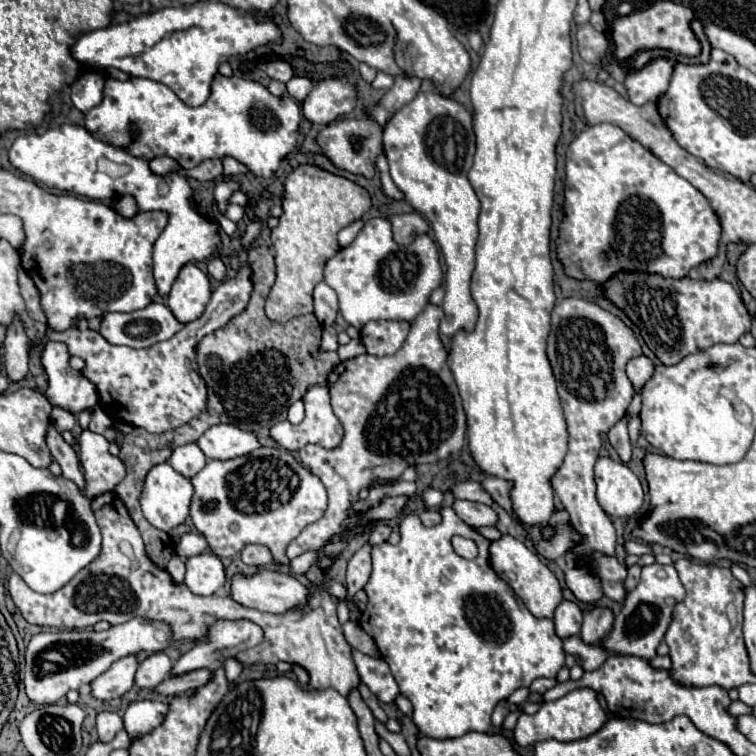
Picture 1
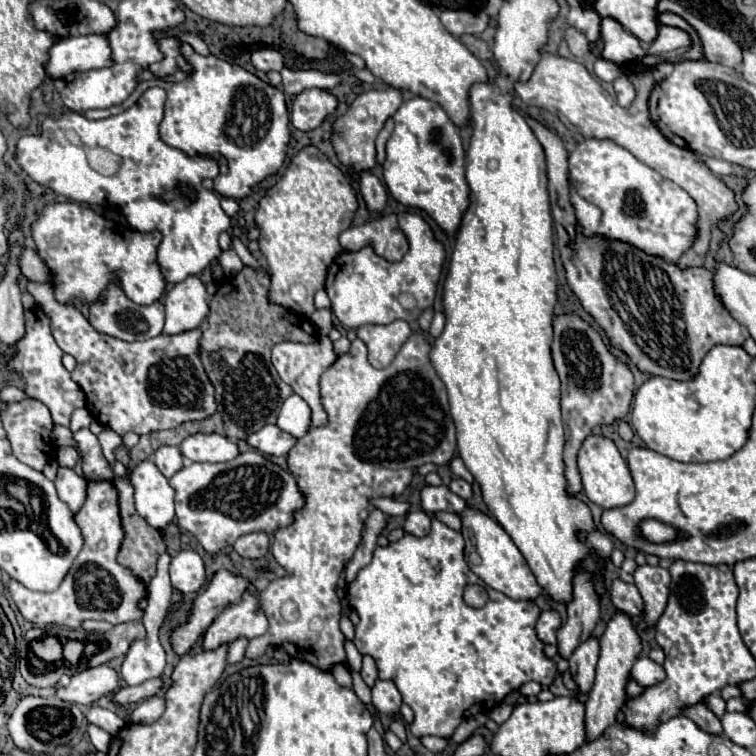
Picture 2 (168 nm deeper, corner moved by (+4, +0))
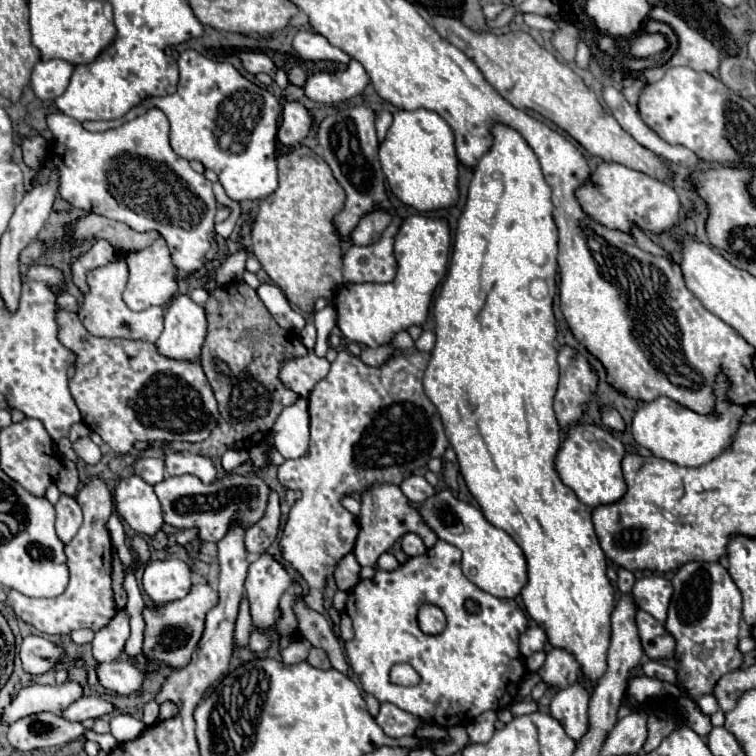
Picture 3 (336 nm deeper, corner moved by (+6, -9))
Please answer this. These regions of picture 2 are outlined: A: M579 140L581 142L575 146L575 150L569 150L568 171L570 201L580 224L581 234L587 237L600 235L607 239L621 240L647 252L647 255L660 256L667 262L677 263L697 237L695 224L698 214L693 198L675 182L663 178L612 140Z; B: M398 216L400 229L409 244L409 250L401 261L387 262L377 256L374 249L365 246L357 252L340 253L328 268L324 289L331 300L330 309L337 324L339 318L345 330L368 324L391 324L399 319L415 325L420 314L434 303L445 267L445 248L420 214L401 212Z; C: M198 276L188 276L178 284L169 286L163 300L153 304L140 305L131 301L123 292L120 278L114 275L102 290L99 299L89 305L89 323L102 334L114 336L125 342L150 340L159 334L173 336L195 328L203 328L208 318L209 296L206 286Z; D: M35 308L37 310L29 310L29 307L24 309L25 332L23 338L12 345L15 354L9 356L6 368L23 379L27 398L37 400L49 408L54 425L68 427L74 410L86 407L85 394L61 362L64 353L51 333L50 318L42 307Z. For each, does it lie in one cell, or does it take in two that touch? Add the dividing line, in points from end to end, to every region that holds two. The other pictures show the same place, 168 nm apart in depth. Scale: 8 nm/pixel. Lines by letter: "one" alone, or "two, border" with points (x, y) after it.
A: one
B: one
C: two, border (163, 300), (165, 317), (161, 330), (162, 333)
D: one

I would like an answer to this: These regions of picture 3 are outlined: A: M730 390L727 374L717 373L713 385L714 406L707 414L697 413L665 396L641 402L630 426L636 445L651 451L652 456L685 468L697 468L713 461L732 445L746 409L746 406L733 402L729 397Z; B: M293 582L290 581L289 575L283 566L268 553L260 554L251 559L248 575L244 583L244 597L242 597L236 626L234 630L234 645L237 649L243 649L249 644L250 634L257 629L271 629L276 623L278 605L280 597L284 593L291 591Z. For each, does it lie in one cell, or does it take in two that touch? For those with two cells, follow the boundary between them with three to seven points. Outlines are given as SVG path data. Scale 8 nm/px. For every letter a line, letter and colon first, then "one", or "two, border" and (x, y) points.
A: one
B: two, border (245, 595), (245, 599), (248, 602), (251, 624), (254, 627)

